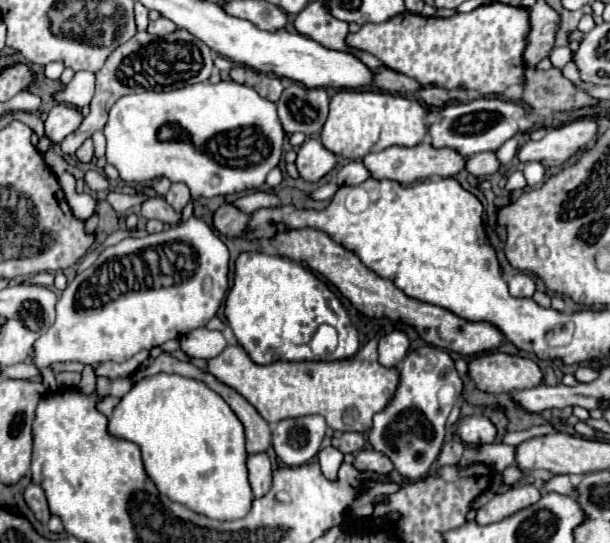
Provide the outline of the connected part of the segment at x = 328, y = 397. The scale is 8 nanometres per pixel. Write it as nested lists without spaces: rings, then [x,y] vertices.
[[[393,324],[385,325],[354,357],[338,361],[274,361],[270,365],[256,365],[240,345],[230,345],[208,361],[208,371],[218,381],[236,389],[270,425],[290,417],[322,415],[332,429],[366,433],[374,415],[390,403],[390,395],[398,389],[398,369],[382,367],[377,351],[380,337],[394,328]]]

